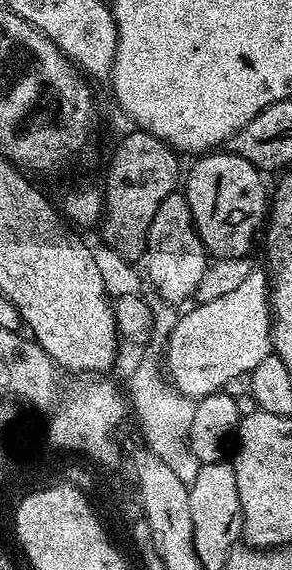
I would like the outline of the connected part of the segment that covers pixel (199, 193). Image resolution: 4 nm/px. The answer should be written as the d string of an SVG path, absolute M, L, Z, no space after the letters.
M211 151L196 161L185 173L185 196L201 243L212 258L248 256L269 213L269 189L263 186L260 170L226 151Z

